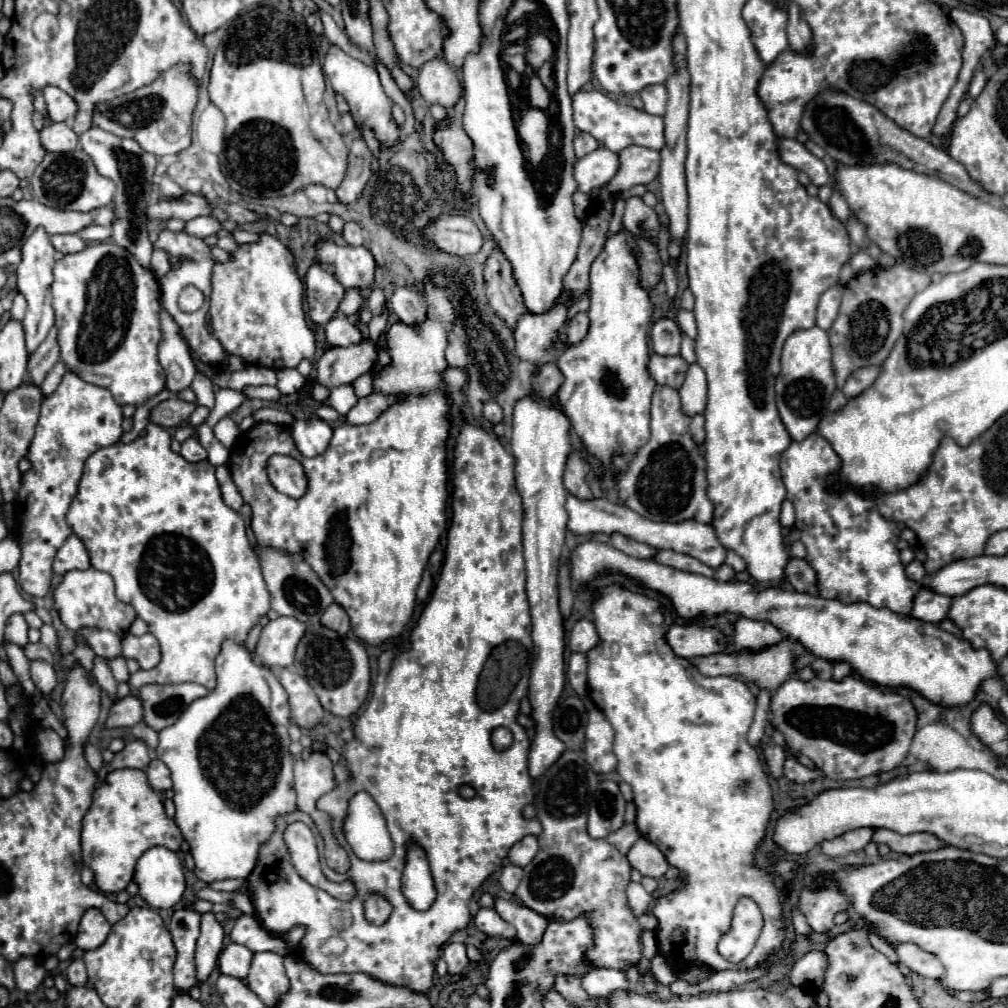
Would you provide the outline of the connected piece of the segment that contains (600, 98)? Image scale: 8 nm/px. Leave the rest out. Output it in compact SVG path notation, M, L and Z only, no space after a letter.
M578 91L572 97L572 103L574 103L574 123L576 123L576 127L580 131L596 137L610 151L618 153L628 145L642 145L642 147L660 151L662 143L666 143L664 141L664 117L650 115L650 113L634 109L630 105L616 103L600 91Z

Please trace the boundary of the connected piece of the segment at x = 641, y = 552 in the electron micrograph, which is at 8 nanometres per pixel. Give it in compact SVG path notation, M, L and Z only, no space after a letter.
M610 535L610 543L618 549L618 551L624 551L626 555L630 557L636 557L636 559L652 559L656 549L650 547L650 545L644 545L644 543L638 543L634 539L626 539L624 535Z

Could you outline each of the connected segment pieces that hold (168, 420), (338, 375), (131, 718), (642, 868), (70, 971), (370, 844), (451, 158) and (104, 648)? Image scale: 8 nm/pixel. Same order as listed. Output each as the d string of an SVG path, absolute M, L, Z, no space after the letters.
M170 397L170 399L162 401L162 403L158 403L150 411L150 423L160 425L164 429L178 427L178 425L182 425L190 417L194 407L196 407L194 403L186 403L186 401L178 399L178 397Z
M362 339L362 343L350 347L332 347L318 359L316 379L328 389L352 383L372 369L376 357L378 345L370 339Z
M128 695L114 701L108 717L108 727L134 727L142 721L142 701L138 695Z
M640 837L634 847L628 851L628 861L630 865L640 873L640 875L646 875L646 877L662 877L668 869L668 861L664 859L664 855L658 851L658 847L654 847L648 839Z
M74 959L68 969L66 969L66 981L72 985L72 987L84 987L86 981L88 981L88 975L86 975L86 965L82 959Z
M356 793L350 799L344 833L362 861L386 861L394 853L382 811L368 793Z
M464 97L448 111L448 117L444 123L438 125L434 133L434 143L442 149L444 159L448 165L454 167L456 179L458 179L458 191L460 191L460 207L468 207L468 201L464 199L466 191L472 185L472 175L476 173L474 165L474 151L470 137L462 129L462 111L464 111Z
M88 627L80 629L78 633L84 635L84 639L90 643L90 647L98 657L114 659L122 655L122 639L116 633L104 629L88 629Z

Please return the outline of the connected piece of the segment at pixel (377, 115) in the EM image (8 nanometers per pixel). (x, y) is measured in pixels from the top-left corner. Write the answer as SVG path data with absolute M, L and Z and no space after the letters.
M328 51L322 69L324 69L324 75L328 77L332 89L336 93L340 93L346 99L346 103L350 105L350 115L352 115L356 127L358 129L362 129L362 127L372 129L380 147L382 149L392 149L400 141L400 127L392 119L392 113L390 113L392 101L386 97L376 69L364 65L362 61L358 61L350 55L346 55L344 51Z

